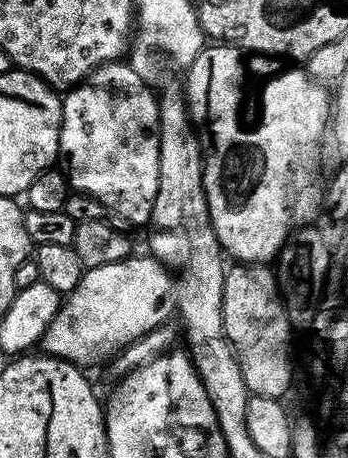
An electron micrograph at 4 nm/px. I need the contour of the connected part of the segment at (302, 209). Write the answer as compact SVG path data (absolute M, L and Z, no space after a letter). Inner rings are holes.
M205 45L198 56L187 64L186 71L189 72L185 75L185 83L183 82L183 94L189 109L189 118L194 128L199 129L202 136L213 135L213 140L207 143L207 154L203 159L203 185L205 186L211 225L217 235L217 242L220 243L222 252L228 258L230 255L233 261L240 261L242 264L265 265L276 260L277 256L281 254L281 248L285 246L289 236L298 227L312 224L316 220L313 218L319 213L322 214L323 188L321 189L321 179L317 176L317 158L321 155L321 138L324 135L326 138L327 124L330 122L331 95L322 84L311 78L308 70L285 71L282 75L277 75L262 85L261 96L257 99L257 111L241 111L241 106L245 103L245 67L241 64L241 58L243 58L242 52L232 45Z

